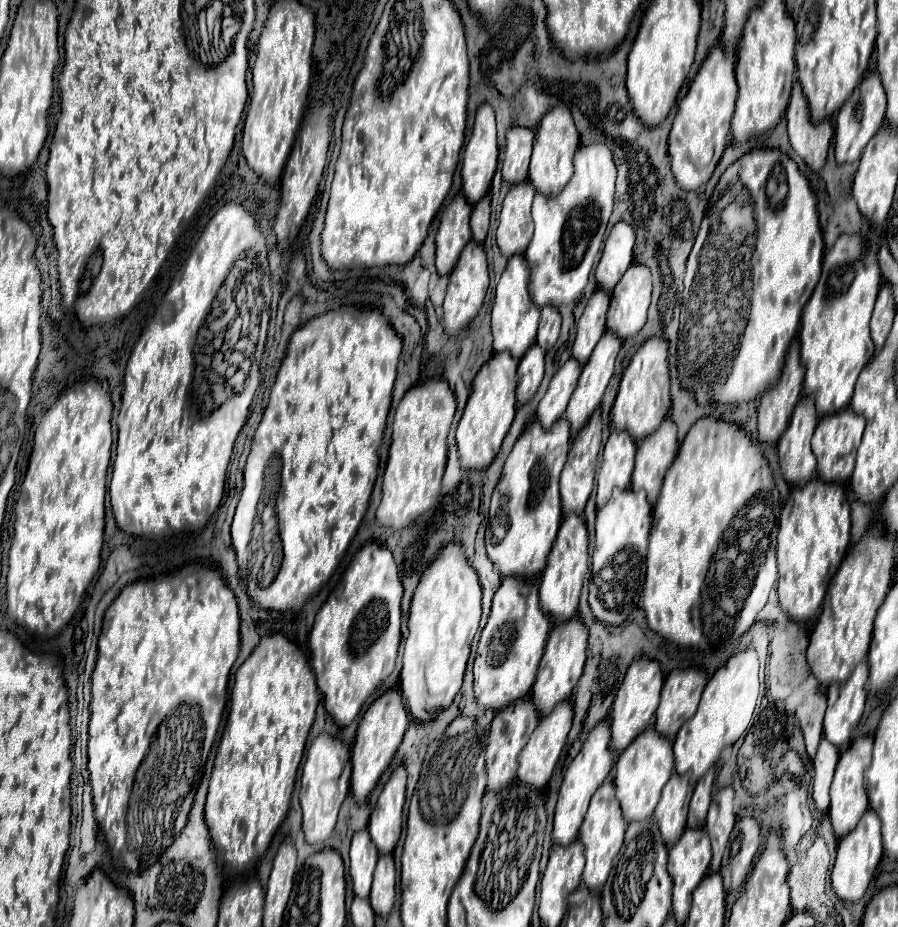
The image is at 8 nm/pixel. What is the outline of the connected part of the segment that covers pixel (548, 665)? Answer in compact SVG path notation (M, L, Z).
M578 616L572 618L572 622L558 624L550 632L536 682L532 686L532 702L534 702L536 710L540 712L540 716L548 716L556 704L560 704L560 702L564 702L572 696L572 690L578 684L578 680L582 676L582 670L584 670L586 640L588 640L588 630Z

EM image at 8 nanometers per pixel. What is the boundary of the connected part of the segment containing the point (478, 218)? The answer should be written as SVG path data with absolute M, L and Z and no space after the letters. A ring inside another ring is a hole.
M490 196L482 198L482 200L472 208L470 226L472 226L474 240L476 240L478 244L482 244L484 238L486 238L486 234L488 234L488 226L490 226Z

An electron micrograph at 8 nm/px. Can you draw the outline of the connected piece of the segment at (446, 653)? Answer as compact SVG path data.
M444 546L440 558L436 558L424 572L424 578L420 578L408 618L410 632L404 642L400 688L414 720L430 722L452 704L464 680L470 644L478 630L480 616L482 588L478 574L468 564L462 546Z

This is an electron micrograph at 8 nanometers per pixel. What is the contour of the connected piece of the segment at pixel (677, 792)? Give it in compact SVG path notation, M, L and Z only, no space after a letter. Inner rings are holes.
M672 774L672 778L662 790L662 798L654 812L662 840L668 846L678 842L680 834L686 828L690 798L692 798L692 786L688 778L680 778L680 774Z

